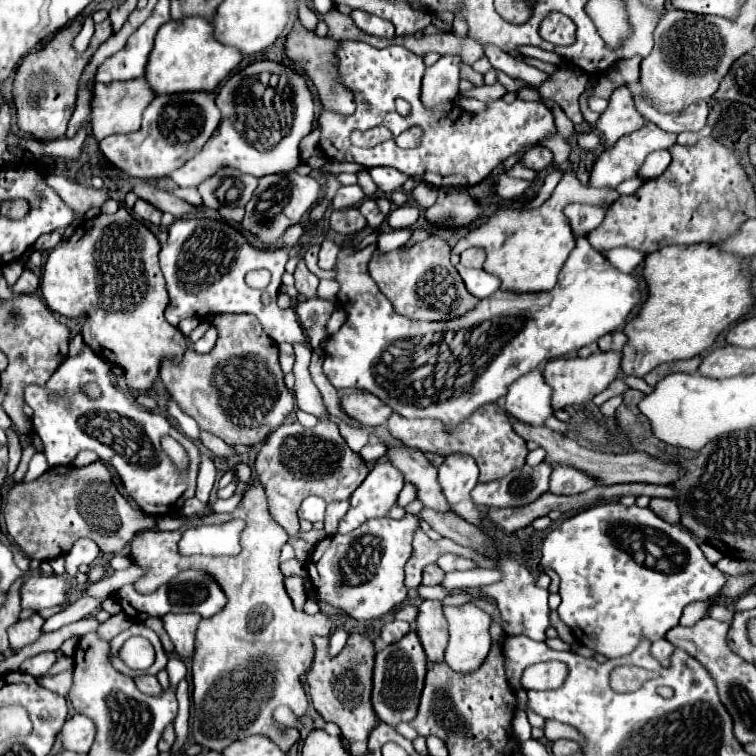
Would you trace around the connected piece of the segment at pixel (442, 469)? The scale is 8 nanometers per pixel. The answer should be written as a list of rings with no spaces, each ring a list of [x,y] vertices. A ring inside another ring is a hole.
[[[468,455],[446,457],[446,461],[438,467],[438,481],[450,511],[454,511],[474,527],[482,527],[484,517],[470,497],[470,491],[478,483],[476,461]]]

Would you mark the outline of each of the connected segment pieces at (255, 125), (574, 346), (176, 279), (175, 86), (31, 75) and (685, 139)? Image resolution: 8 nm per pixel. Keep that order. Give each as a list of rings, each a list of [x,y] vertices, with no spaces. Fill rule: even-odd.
[[[256,61],[234,73],[218,89],[216,105],[222,111],[222,121],[214,137],[210,137],[198,155],[168,175],[178,187],[198,187],[220,165],[232,165],[254,177],[296,169],[300,163],[298,143],[314,129],[316,121],[316,97],[300,73],[278,61]],[[274,73],[276,89],[270,87],[270,75]]]
[[[586,239],[576,241],[576,249],[570,253],[564,263],[562,275],[552,291],[542,293],[508,293],[498,291],[494,297],[482,299],[472,313],[458,317],[456,321],[412,321],[408,317],[398,315],[392,309],[392,303],[380,293],[374,279],[368,275],[368,263],[377,243],[354,251],[352,247],[344,247],[340,251],[336,263],[336,281],[340,283],[338,301],[346,309],[348,319],[340,327],[338,333],[330,335],[326,343],[326,361],[324,375],[336,389],[362,389],[380,397],[388,407],[404,417],[434,417],[440,419],[446,427],[452,423],[464,421],[478,407],[486,403],[494,403],[504,397],[508,385],[532,371],[540,363],[562,357],[570,351],[578,351],[580,347],[596,341],[606,333],[614,333],[626,325],[628,315],[640,303],[640,287],[638,279],[620,273],[602,253],[592,249]],[[424,367],[424,379],[414,381],[414,371]]]
[[[192,217],[192,219],[176,219],[176,221],[170,225],[168,241],[162,245],[162,251],[160,251],[160,269],[162,269],[162,273],[164,273],[166,287],[168,287],[168,295],[170,295],[170,303],[168,303],[168,307],[166,307],[166,321],[170,321],[170,325],[178,325],[182,319],[188,319],[188,317],[200,317],[200,319],[204,319],[204,317],[214,317],[214,315],[220,315],[220,313],[252,313],[252,315],[258,317],[258,321],[260,321],[262,329],[266,331],[266,335],[268,335],[270,339],[274,339],[276,343],[296,343],[296,341],[300,341],[300,343],[310,345],[310,343],[306,341],[306,337],[304,337],[304,329],[302,329],[302,325],[298,323],[294,309],[280,309],[280,307],[276,305],[276,295],[278,295],[278,289],[280,289],[280,285],[282,285],[282,275],[284,275],[284,265],[286,265],[286,261],[288,261],[288,251],[286,251],[286,247],[274,249],[274,251],[256,249],[238,229],[234,229],[234,227],[228,225],[226,221],[218,221],[218,219],[198,219],[198,217]],[[252,269],[268,269],[268,271],[272,273],[272,281],[270,281],[270,285],[266,287],[266,293],[270,295],[270,303],[264,303],[264,301],[262,301],[264,289],[250,289],[250,287],[246,285],[244,275],[246,275],[248,271],[252,271]]]
[[[204,17],[168,21],[156,33],[146,79],[156,91],[156,95],[180,91],[214,91],[220,85],[220,81],[226,79],[240,65],[242,57],[244,55],[240,49],[216,41],[212,21]]]
[[[110,19],[96,25],[96,33],[84,53],[74,53],[72,39],[78,35],[78,21],[72,21],[60,29],[40,51],[26,55],[22,65],[16,71],[14,79],[14,105],[20,131],[28,133],[36,141],[54,141],[64,137],[66,125],[74,113],[78,97],[78,81],[88,65],[94,51],[112,35]]]
[[[706,127],[706,129],[702,129],[700,133],[680,133],[678,135],[678,143],[680,145],[696,145],[700,139],[704,139],[704,137],[708,137],[710,135],[710,127]]]

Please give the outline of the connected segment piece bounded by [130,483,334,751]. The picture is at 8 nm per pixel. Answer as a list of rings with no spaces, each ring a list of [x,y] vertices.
[[[260,483],[250,485],[246,489],[246,493],[234,513],[210,513],[206,517],[194,519],[194,525],[222,523],[222,521],[230,521],[230,519],[242,519],[246,523],[246,527],[242,531],[242,539],[240,539],[242,551],[238,557],[204,557],[204,555],[184,557],[184,555],[178,555],[178,541],[184,533],[184,527],[178,531],[150,529],[150,531],[138,533],[130,543],[132,559],[136,561],[136,565],[146,567],[148,573],[140,581],[136,581],[134,587],[140,593],[152,593],[160,585],[164,585],[164,581],[170,581],[174,577],[174,573],[180,573],[180,569],[190,569],[190,567],[208,569],[208,573],[212,573],[216,577],[216,581],[220,581],[220,587],[224,589],[228,603],[214,617],[202,619],[198,625],[198,631],[196,631],[196,651],[192,657],[192,701],[194,701],[194,715],[196,715],[194,719],[196,721],[192,721],[192,737],[204,749],[224,751],[230,743],[244,739],[248,735],[266,735],[272,741],[276,741],[276,745],[280,745],[280,749],[290,751],[290,747],[298,741],[300,733],[298,733],[298,729],[286,729],[284,725],[276,723],[272,713],[280,705],[290,707],[296,717],[302,717],[306,713],[308,697],[300,683],[300,677],[304,675],[304,671],[308,669],[308,665],[312,661],[312,635],[330,635],[334,623],[324,613],[308,615],[308,613],[294,611],[294,605],[284,589],[284,575],[278,569],[280,549],[288,541],[288,533],[282,525],[278,525],[272,519],[272,515],[268,511],[266,497],[264,497],[264,489]]]

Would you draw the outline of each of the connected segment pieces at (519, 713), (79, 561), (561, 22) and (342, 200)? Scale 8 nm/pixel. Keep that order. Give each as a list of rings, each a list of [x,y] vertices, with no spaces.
[[[516,709],[512,727],[514,727],[514,733],[516,733],[516,739],[518,739],[518,741],[526,741],[526,739],[530,739],[530,731],[532,731],[532,727],[530,727],[528,717],[526,717],[526,713],[524,713],[522,709]]]
[[[90,539],[76,541],[72,551],[68,555],[64,555],[64,559],[66,559],[66,573],[70,577],[74,577],[78,573],[80,565],[92,565],[98,555],[100,555],[100,549]]]
[[[550,13],[540,23],[540,37],[552,45],[568,47],[576,41],[576,25],[570,17],[562,13]]]
[[[348,185],[348,187],[340,187],[338,193],[332,199],[332,207],[334,209],[348,209],[354,205],[360,205],[364,201],[364,191],[360,189],[360,185]]]

